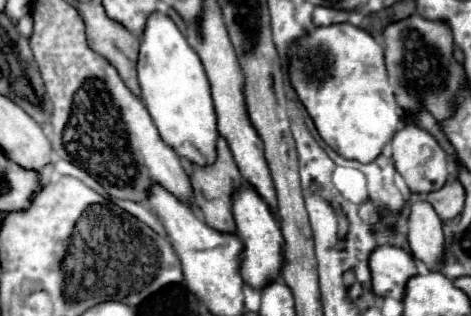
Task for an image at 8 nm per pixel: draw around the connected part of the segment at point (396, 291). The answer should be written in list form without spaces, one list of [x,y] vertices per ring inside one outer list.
[[[397,246],[375,248],[369,258],[369,268],[373,276],[373,292],[383,298],[403,298],[405,282],[417,274],[415,260]]]

